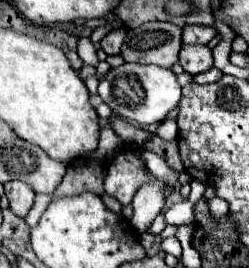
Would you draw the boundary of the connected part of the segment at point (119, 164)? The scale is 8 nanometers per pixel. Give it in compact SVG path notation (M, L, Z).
M124 148L116 154L112 164L108 166L108 174L104 180L104 188L110 196L114 196L122 206L130 204L140 184L152 180L152 174L144 166L142 158L134 154L132 148Z

